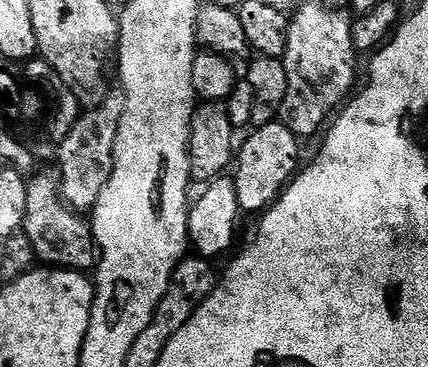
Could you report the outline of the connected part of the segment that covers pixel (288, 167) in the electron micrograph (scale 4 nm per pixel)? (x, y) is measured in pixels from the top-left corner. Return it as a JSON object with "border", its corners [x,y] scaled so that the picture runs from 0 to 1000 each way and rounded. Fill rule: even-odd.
{"border":[[[640,332],[633,338],[612,338],[589,351],[593,360],[572,381],[572,395],[561,403],[549,425],[549,458],[554,447],[554,474],[549,493],[554,499],[556,561],[565,580],[600,578],[610,583],[636,559],[638,548],[654,537],[657,526],[675,510],[680,493],[696,477],[694,433],[703,425],[706,384],[664,332]]]}

